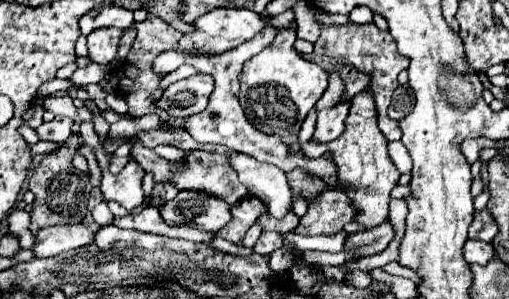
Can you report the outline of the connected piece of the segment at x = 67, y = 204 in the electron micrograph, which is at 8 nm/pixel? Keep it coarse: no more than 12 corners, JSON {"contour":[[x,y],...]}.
{"contour":[[75,146],[47,154],[29,180],[29,230],[81,224],[91,182]]}

